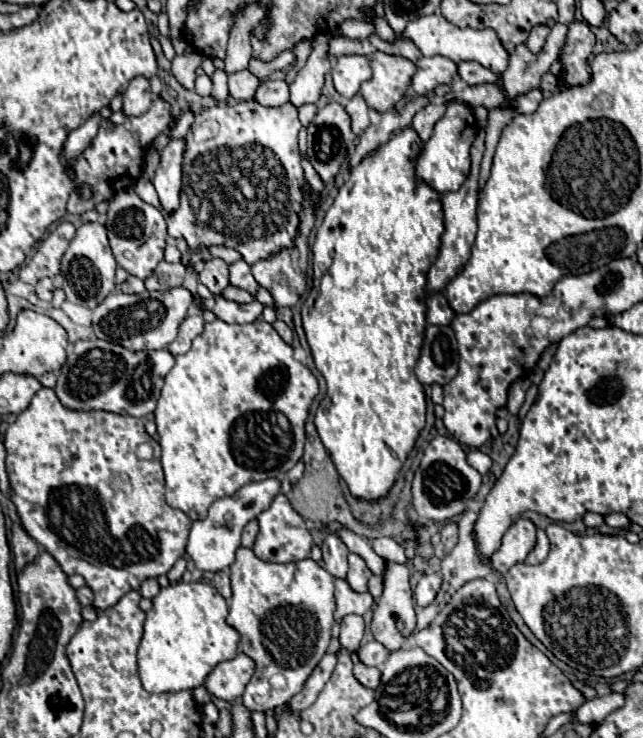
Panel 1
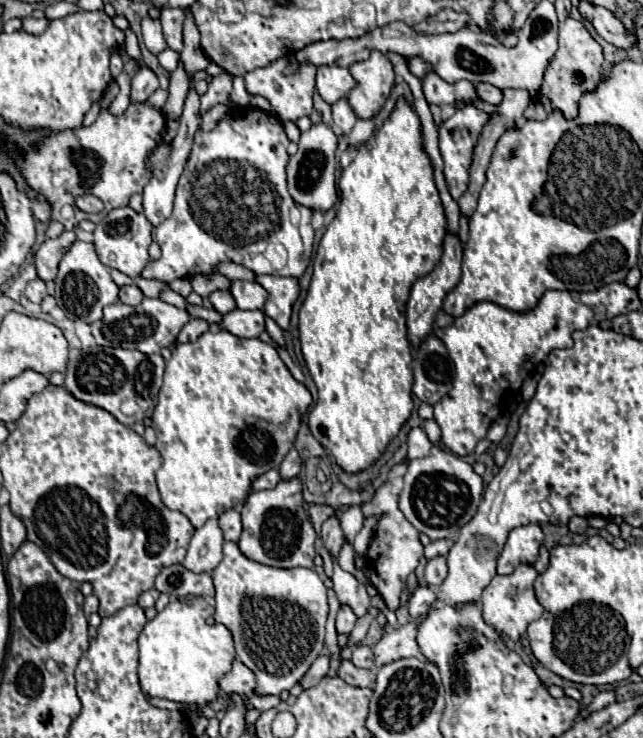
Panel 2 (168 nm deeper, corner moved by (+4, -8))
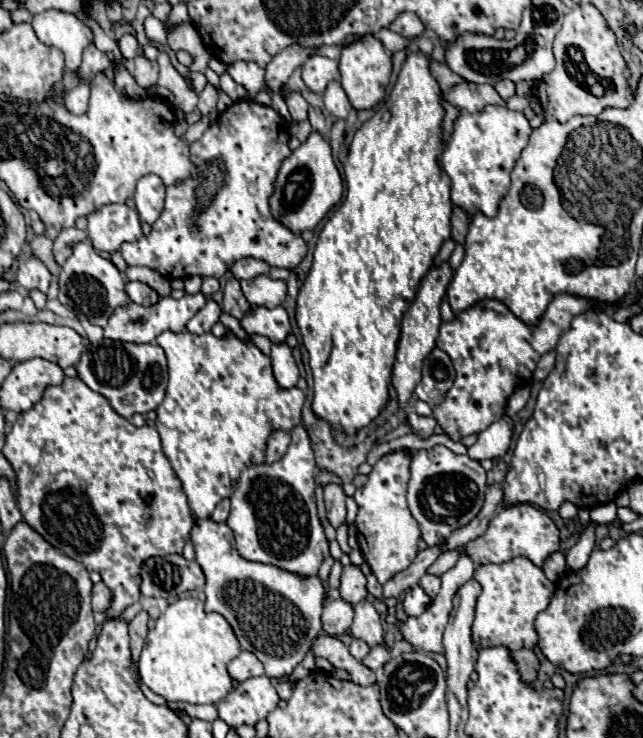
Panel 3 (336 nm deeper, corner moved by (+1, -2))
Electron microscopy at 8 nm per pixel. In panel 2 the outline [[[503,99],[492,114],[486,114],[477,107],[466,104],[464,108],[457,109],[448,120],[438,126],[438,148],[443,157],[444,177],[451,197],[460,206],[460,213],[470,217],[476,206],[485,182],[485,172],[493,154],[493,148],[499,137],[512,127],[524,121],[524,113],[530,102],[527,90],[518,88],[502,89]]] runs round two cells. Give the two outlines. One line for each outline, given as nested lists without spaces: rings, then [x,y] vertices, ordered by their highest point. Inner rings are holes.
[[[506,88],[502,89],[502,94],[503,99],[501,100],[501,103],[499,103],[492,114],[489,114],[490,121],[486,122],[486,125],[480,134],[480,138],[476,143],[476,148],[474,148],[470,165],[470,182],[467,191],[456,201],[460,206],[460,213],[462,213],[464,217],[470,217],[474,213],[476,206],[478,206],[481,186],[484,186],[483,182],[485,182],[485,172],[488,170],[487,166],[490,164],[489,160],[492,158],[491,154],[493,154],[493,148],[495,148],[495,144],[497,144],[499,137],[501,137],[507,129],[515,127],[524,121],[523,112],[525,112],[528,107],[527,105],[531,100],[530,94],[524,89]]]
[[[466,104],[464,108],[457,109],[453,116],[438,126],[438,148],[441,157],[443,157],[444,177],[446,178],[449,193],[456,201],[467,191],[474,148],[476,148],[482,129],[488,121],[490,121],[489,114],[482,112],[471,104]]]

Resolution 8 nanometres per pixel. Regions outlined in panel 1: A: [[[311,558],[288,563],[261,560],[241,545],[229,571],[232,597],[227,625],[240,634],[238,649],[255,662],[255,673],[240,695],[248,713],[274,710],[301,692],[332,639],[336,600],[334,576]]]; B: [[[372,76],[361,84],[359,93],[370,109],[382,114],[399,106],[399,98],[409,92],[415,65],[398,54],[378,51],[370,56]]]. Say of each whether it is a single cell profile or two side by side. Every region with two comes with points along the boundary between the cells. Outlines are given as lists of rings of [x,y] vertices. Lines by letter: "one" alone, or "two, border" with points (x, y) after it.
A: one
B: one

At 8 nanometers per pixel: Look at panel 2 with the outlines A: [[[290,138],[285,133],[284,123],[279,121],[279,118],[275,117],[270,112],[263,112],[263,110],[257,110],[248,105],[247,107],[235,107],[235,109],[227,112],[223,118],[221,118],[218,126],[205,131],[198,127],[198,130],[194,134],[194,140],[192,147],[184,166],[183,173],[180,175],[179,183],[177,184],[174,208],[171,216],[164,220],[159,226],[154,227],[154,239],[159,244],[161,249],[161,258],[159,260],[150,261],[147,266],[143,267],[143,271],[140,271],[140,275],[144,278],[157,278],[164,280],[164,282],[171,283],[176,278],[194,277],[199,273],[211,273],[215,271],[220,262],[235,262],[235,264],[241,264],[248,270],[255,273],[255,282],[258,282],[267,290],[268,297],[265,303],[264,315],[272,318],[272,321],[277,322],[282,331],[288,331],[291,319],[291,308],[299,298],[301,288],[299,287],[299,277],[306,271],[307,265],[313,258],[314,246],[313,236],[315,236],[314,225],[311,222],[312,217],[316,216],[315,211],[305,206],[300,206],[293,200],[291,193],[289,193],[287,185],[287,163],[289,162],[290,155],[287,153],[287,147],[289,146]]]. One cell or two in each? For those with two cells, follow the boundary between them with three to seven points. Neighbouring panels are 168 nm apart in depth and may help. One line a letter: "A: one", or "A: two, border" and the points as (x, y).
A: two, border (256, 275), (273, 274), (297, 278)

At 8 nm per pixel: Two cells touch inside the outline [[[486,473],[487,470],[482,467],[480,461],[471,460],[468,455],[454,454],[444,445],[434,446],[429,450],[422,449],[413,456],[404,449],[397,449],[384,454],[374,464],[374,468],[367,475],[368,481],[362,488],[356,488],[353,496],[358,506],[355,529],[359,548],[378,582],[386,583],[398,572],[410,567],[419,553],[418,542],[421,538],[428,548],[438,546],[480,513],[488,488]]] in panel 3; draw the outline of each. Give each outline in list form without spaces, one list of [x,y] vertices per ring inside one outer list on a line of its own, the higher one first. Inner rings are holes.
[[[444,445],[422,449],[413,455],[410,472],[407,504],[428,548],[446,541],[454,531],[468,525],[483,508],[488,488],[487,470],[480,461],[471,460],[468,455],[454,454]]]
[[[404,449],[384,454],[367,475],[366,484],[362,488],[356,488],[353,495],[358,506],[355,529],[359,548],[370,565],[372,574],[382,584],[410,567],[419,553],[421,530],[407,504],[407,484],[411,476],[412,458]]]

